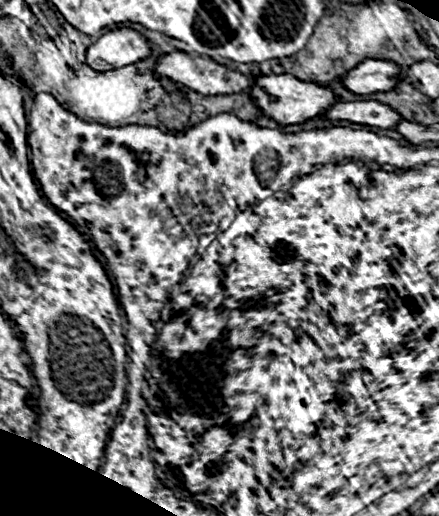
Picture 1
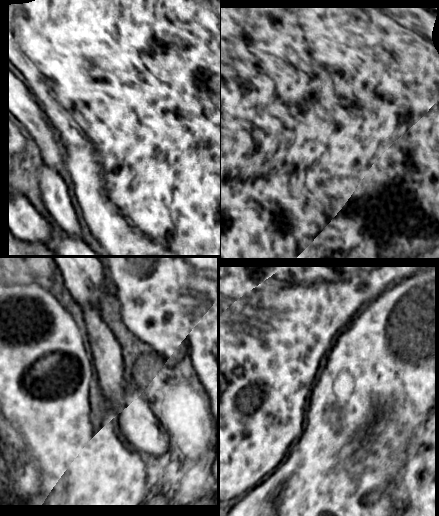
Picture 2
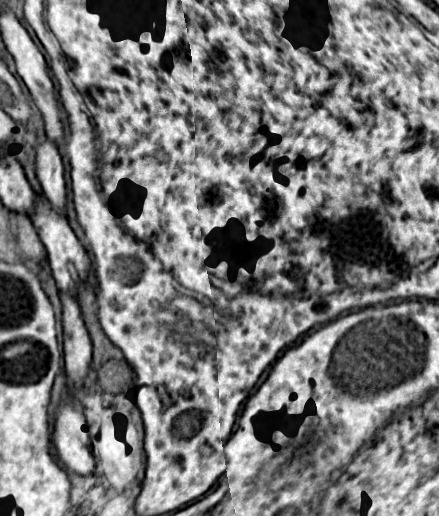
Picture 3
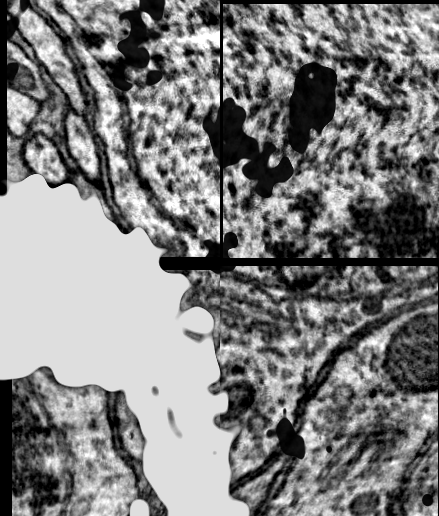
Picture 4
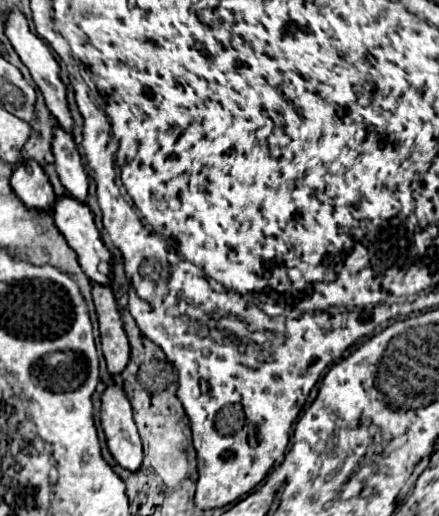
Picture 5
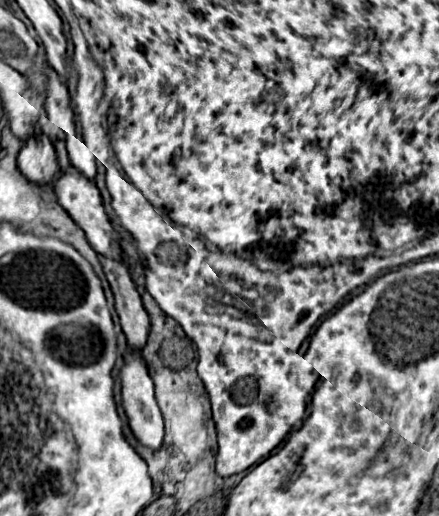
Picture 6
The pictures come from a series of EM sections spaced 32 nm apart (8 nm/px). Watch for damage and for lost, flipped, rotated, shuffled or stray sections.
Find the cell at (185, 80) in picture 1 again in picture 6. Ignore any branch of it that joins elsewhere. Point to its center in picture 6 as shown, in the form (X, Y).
(134, 316)

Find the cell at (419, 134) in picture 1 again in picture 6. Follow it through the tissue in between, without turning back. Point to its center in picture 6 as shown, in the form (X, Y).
(34, 4)

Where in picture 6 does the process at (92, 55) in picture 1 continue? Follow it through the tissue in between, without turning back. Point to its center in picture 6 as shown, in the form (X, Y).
(137, 384)

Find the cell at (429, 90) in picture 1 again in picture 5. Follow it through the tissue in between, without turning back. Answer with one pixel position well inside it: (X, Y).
(10, 132)

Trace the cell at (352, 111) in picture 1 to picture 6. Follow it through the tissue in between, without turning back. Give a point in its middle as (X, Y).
(82, 154)

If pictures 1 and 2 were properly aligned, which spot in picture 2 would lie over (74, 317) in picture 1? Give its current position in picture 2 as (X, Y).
(395, 344)

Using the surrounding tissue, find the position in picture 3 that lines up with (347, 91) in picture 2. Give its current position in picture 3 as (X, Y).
(363, 94)

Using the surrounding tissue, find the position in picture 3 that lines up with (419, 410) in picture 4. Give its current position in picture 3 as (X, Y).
(352, 424)

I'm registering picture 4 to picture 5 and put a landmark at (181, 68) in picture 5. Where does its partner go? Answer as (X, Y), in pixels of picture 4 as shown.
(193, 35)

